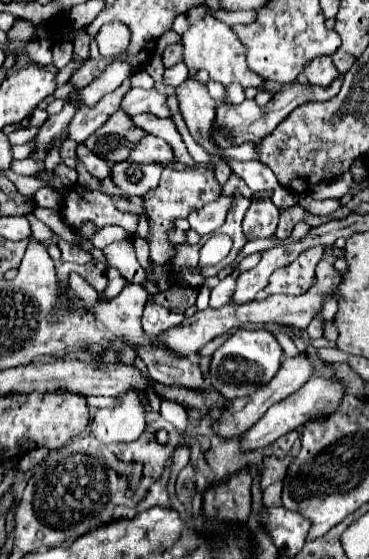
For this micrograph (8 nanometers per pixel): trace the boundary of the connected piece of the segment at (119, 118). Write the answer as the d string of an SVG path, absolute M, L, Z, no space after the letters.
M119 109L103 127L99 127L85 141L85 145L113 165L119 163L119 159L127 159L131 147L145 135L147 133L143 129L137 129L127 113Z

